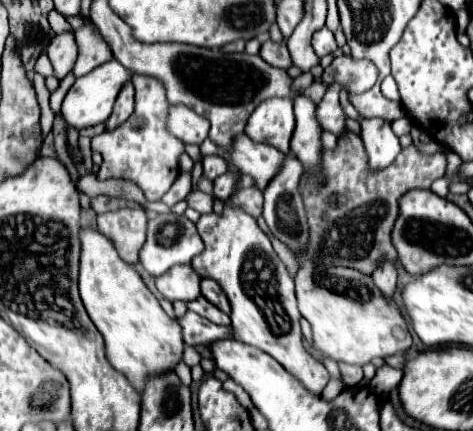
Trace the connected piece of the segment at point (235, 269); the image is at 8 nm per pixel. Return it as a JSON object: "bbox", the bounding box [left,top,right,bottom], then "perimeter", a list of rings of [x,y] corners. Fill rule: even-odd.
{"bbox":[190,207,330,395],"perimeter":[[[224,207],[220,217],[202,215],[196,223],[196,229],[206,249],[196,255],[190,265],[202,279],[218,281],[226,293],[232,305],[232,339],[272,355],[288,373],[300,379],[308,391],[320,395],[330,379],[330,373],[302,345],[302,315],[296,305],[294,277],[274,253],[268,235],[258,227],[252,215],[232,207]]]}

